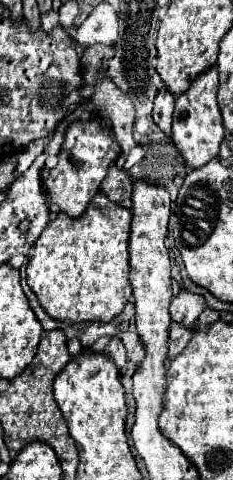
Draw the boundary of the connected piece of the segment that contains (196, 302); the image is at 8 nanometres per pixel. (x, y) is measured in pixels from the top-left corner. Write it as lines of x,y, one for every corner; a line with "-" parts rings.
181,290
173,300
171,300
171,320
191,328
199,314
205,310
205,300
199,294
191,294
187,290

